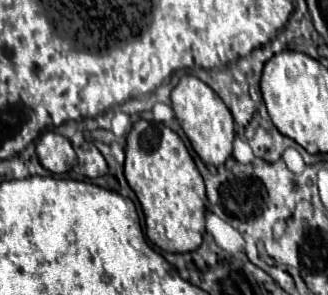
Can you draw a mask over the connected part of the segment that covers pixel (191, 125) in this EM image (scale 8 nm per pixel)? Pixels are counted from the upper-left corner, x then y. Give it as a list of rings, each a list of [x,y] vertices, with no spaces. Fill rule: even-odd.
[[[183,75],[179,85],[171,91],[171,107],[193,151],[201,157],[205,165],[219,167],[231,157],[233,139],[235,139],[235,121],[227,105],[219,99],[219,95],[209,85],[205,85],[201,79],[193,75]]]

